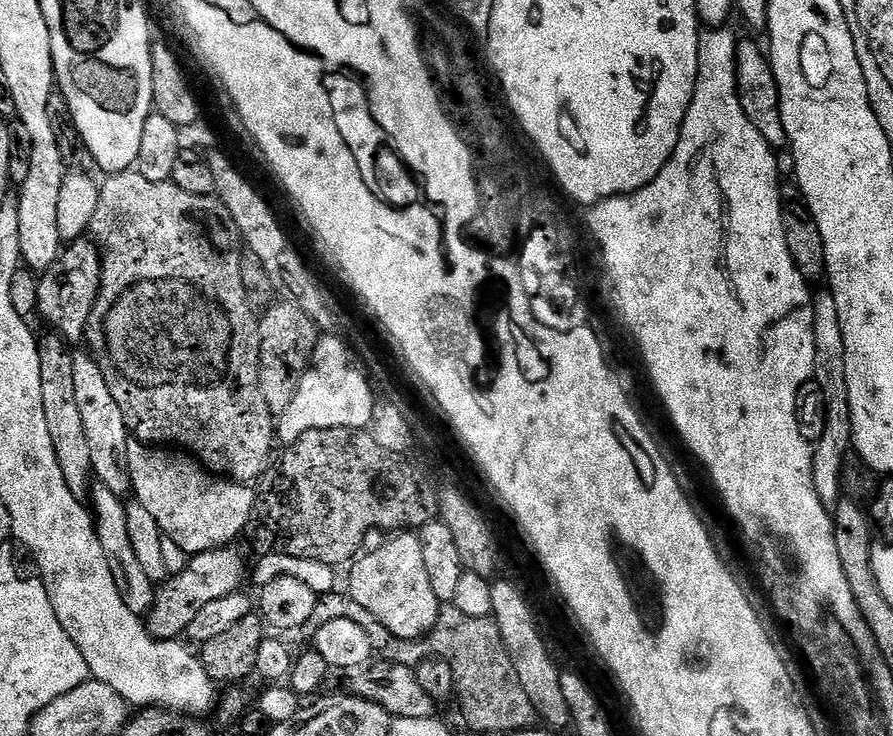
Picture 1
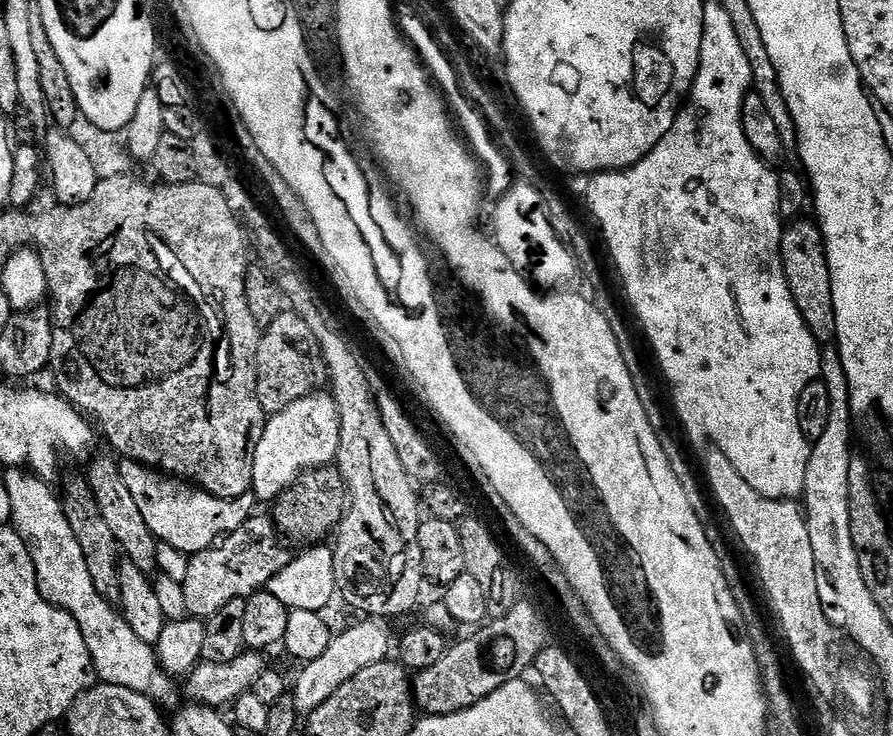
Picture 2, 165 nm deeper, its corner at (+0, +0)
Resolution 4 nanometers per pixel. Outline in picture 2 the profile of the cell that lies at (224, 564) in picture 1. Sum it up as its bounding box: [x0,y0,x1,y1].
[182,514,293,617]

